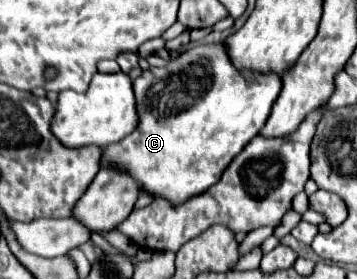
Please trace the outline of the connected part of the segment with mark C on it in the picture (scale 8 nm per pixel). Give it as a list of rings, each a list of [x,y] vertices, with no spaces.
[[[215,42],[181,52],[167,64],[167,68],[143,70],[143,74],[133,82],[133,88],[139,126],[121,142],[107,146],[101,164],[129,172],[143,182],[143,190],[153,196],[161,196],[173,204],[183,204],[217,184],[231,160],[261,132],[281,92],[281,76],[273,72],[259,74],[251,70],[237,70],[229,60],[225,44]]]

